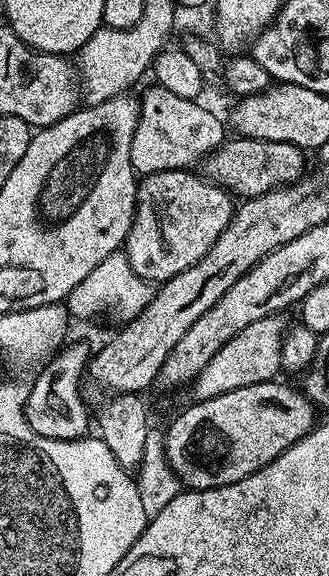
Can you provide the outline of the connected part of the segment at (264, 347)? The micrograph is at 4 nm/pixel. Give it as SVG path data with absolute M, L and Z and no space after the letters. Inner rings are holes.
M275 315L256 319L256 323L248 323L244 331L240 331L228 343L208 359L208 367L196 375L188 392L194 401L212 399L216 395L224 395L228 391L240 391L240 387L252 387L256 383L273 381L283 372L282 343L288 332L285 316Z

